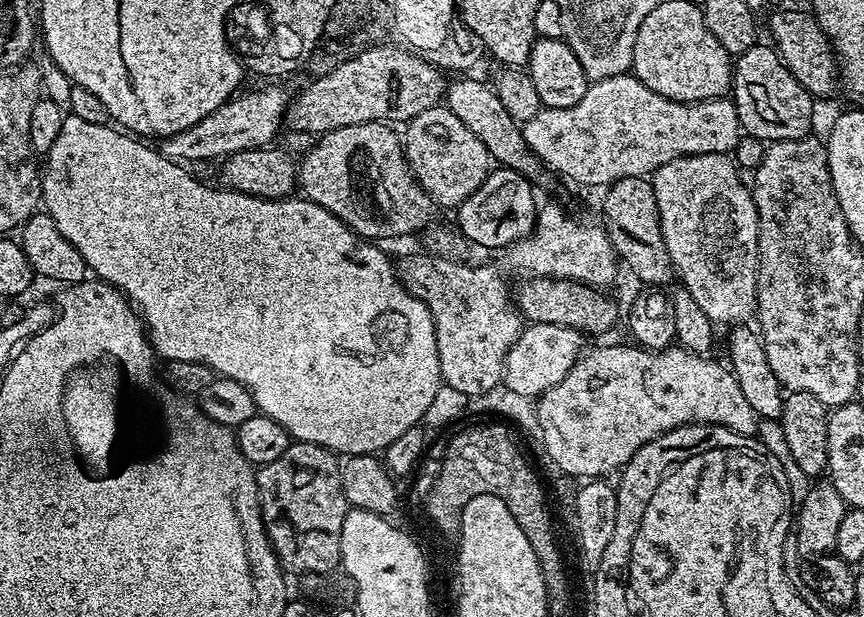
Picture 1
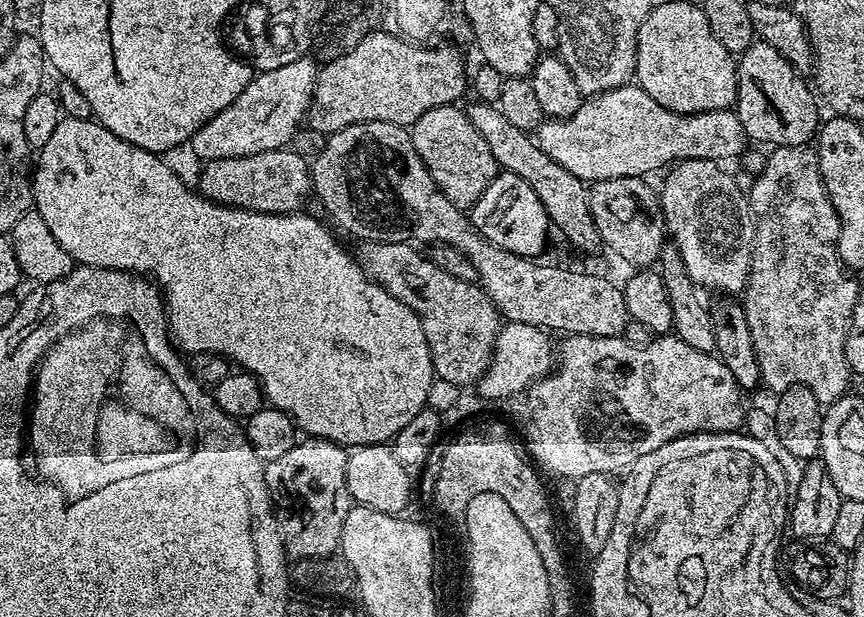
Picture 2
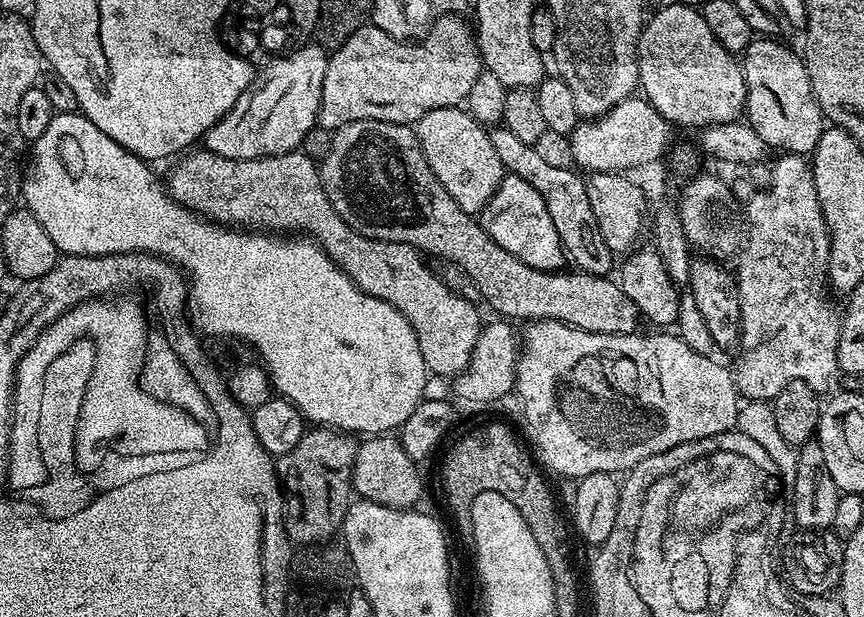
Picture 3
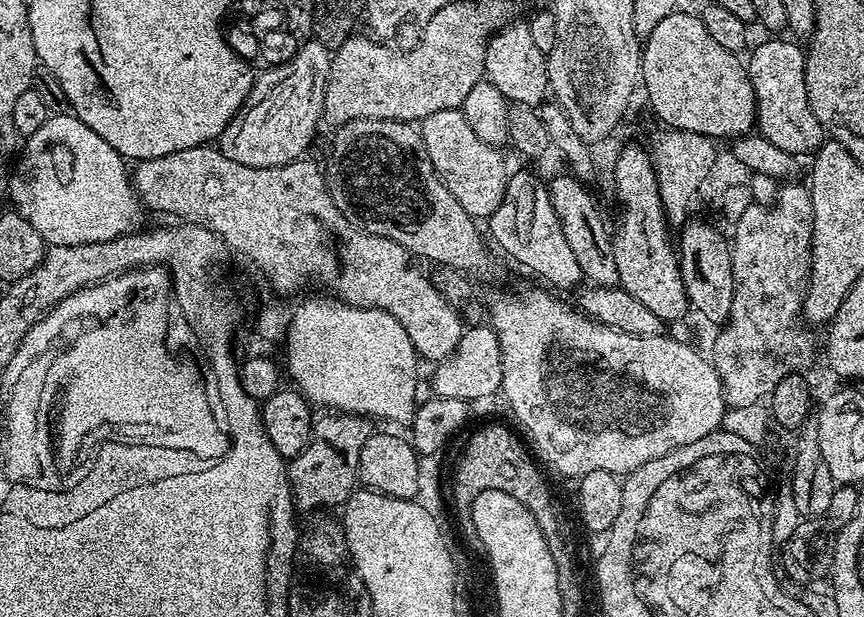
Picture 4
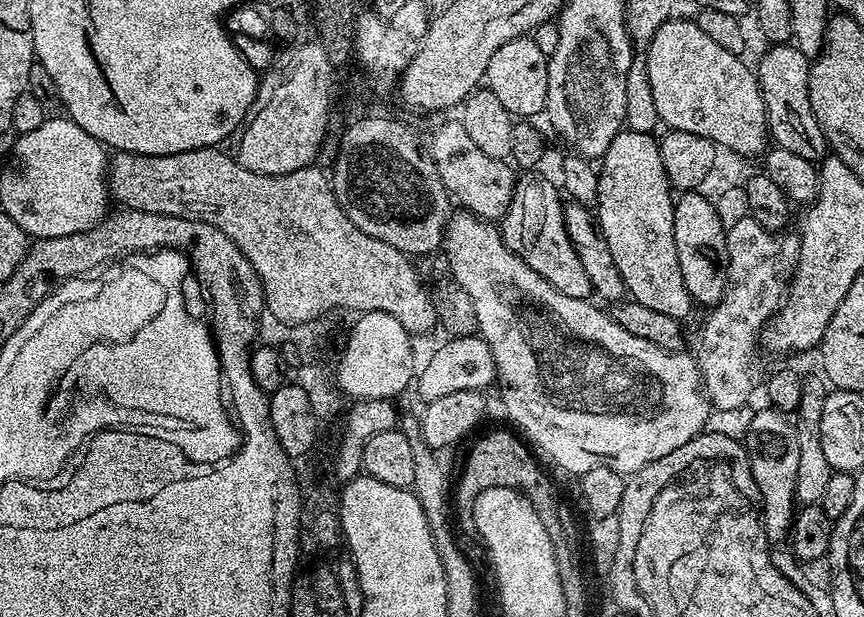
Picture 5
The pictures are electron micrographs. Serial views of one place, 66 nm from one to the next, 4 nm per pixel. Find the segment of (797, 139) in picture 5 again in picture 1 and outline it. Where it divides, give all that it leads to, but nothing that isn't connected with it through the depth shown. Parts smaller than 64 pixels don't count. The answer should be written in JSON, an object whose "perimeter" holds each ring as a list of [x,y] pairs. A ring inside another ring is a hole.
{"perimeter":[[[757,42],[750,50],[735,57],[730,99],[738,110],[740,127],[747,135],[765,142],[797,140],[813,131],[814,98],[800,85],[798,78],[790,74],[775,47],[765,44]]]}

